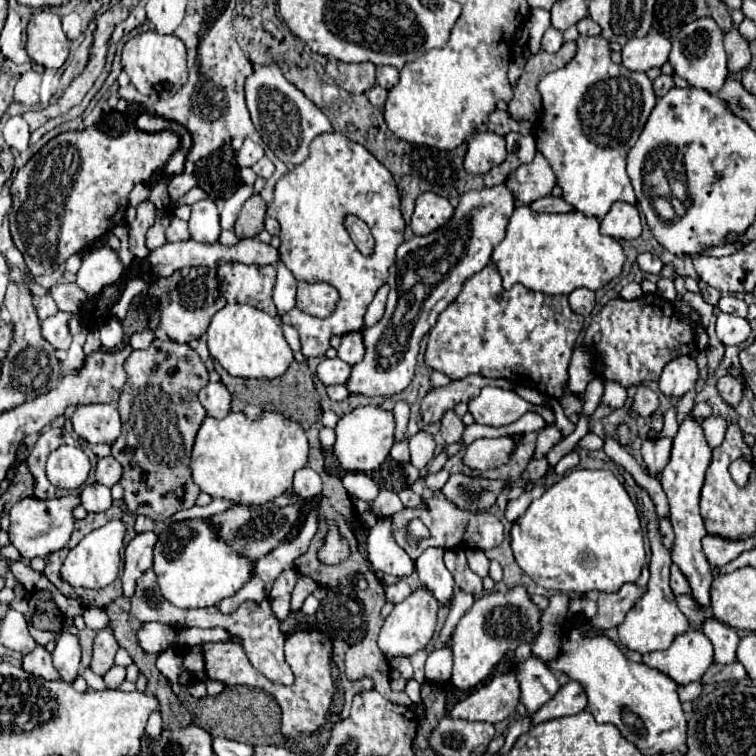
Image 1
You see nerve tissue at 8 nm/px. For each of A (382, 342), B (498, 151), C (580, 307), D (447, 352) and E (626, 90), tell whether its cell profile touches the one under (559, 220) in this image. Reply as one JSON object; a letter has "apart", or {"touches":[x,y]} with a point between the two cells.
{"A":{"touches":[504,236]},"B":"apart","C":{"touches":[581,287]},"D":{"touches":[522,284]},"E":{"touches":[586,215]}}

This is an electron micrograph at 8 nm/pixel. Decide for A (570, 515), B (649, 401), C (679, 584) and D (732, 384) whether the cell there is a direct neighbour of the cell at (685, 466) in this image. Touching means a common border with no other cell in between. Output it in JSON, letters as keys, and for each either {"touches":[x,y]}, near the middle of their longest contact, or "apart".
{"A":"apart","B":"apart","C":{"touches":[684,575]},"D":"apart"}

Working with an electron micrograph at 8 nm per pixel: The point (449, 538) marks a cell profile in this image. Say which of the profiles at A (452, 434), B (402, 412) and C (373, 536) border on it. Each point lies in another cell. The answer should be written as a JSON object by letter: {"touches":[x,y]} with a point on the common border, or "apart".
{"A":"apart","B":"apart","C":{"touches":[398,542]}}

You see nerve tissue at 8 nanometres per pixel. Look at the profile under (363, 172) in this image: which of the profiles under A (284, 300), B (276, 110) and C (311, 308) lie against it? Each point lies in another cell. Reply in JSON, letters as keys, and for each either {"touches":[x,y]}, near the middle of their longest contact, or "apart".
{"A":{"touches":[289,269]},"B":{"touches":[308,148]},"C":{"touches":[330,285]}}

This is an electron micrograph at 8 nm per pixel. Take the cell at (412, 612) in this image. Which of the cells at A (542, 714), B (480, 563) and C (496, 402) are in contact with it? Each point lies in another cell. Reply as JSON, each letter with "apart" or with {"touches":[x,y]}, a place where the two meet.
{"A":"apart","B":"apart","C":"apart"}

